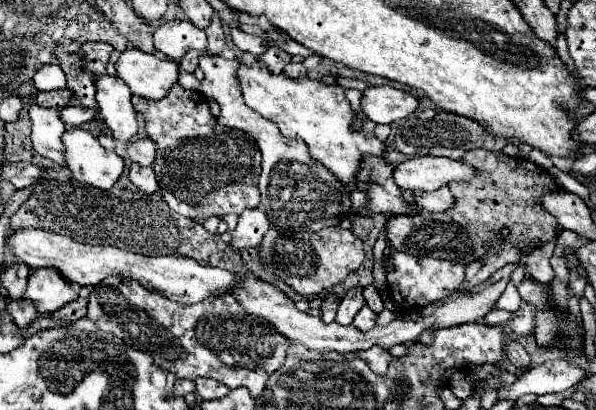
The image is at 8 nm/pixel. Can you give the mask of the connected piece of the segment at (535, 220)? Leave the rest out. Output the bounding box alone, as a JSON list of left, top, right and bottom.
[386,148,562,264]

